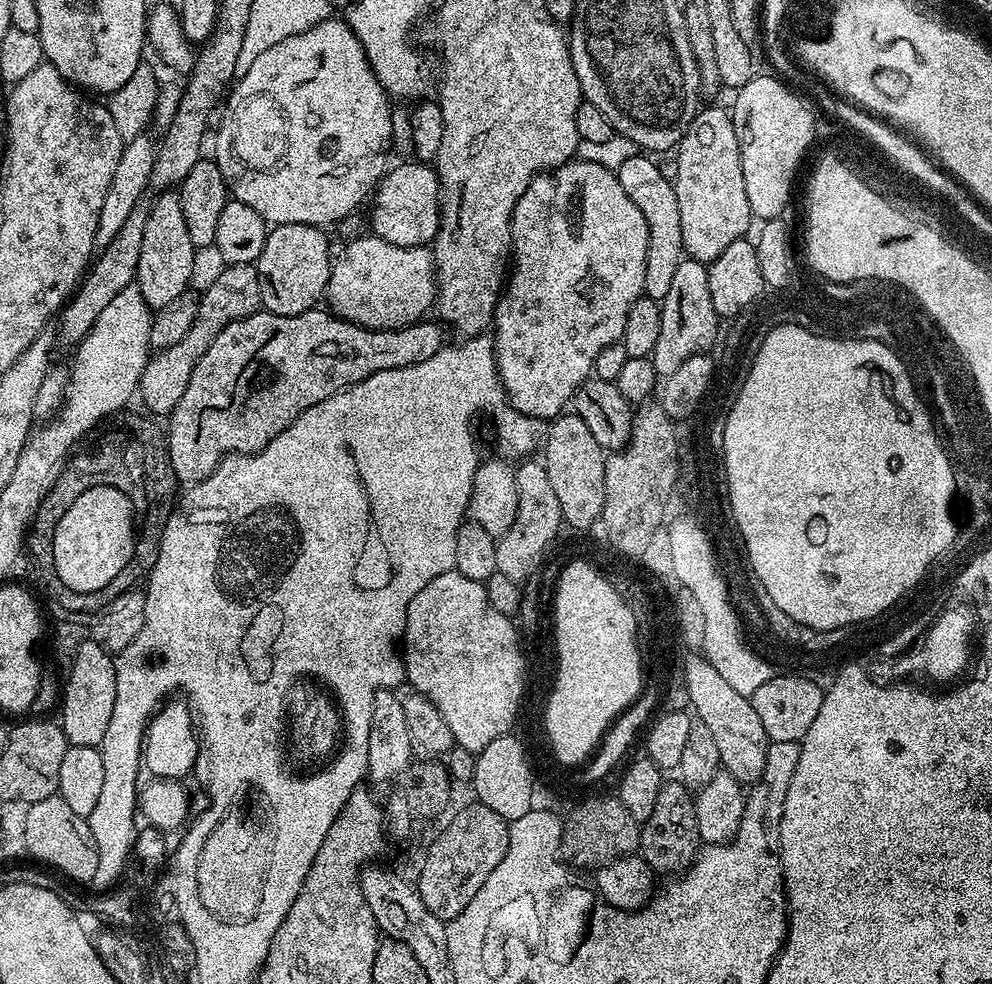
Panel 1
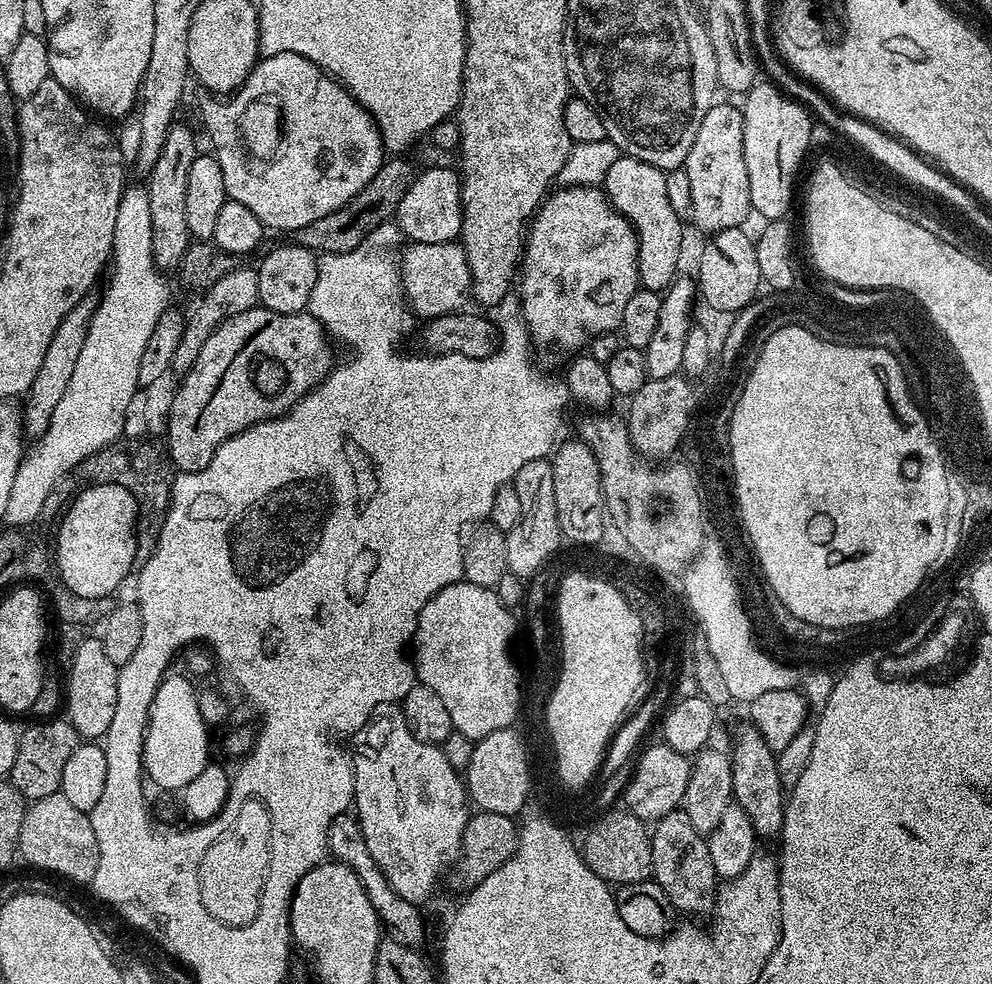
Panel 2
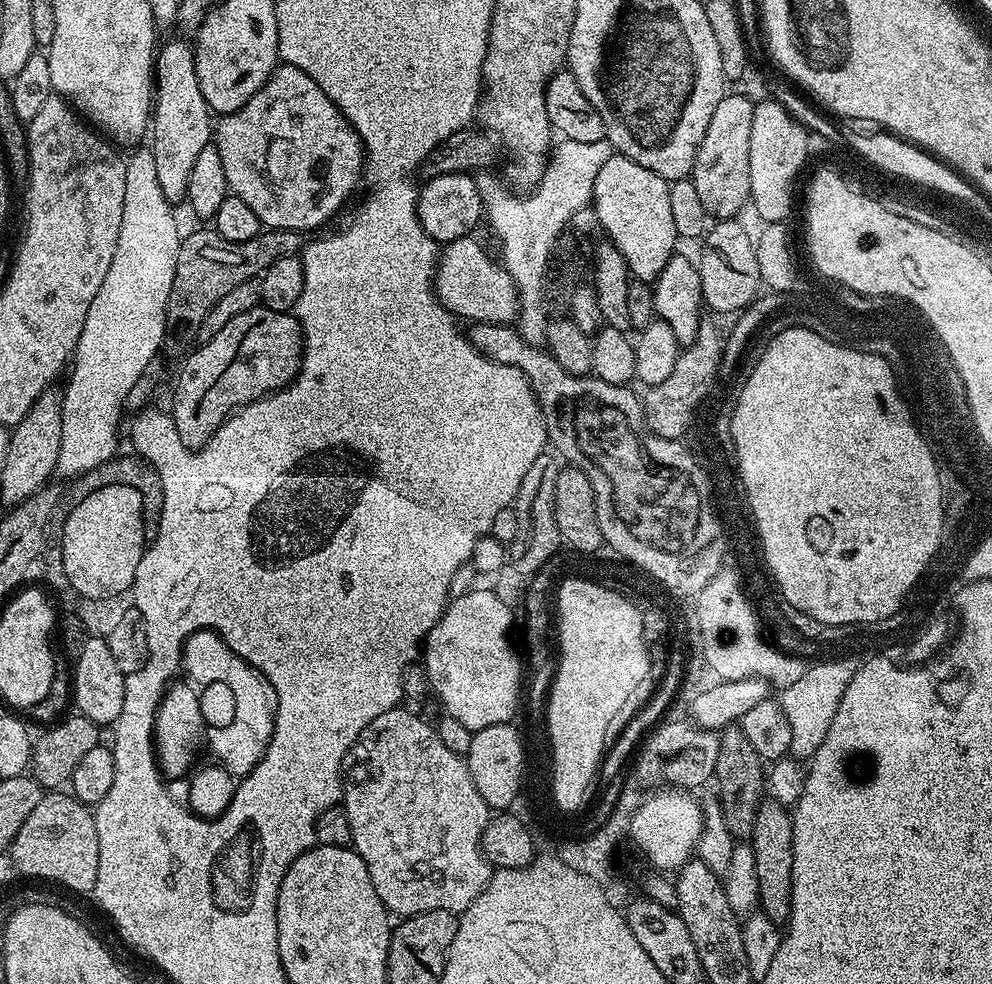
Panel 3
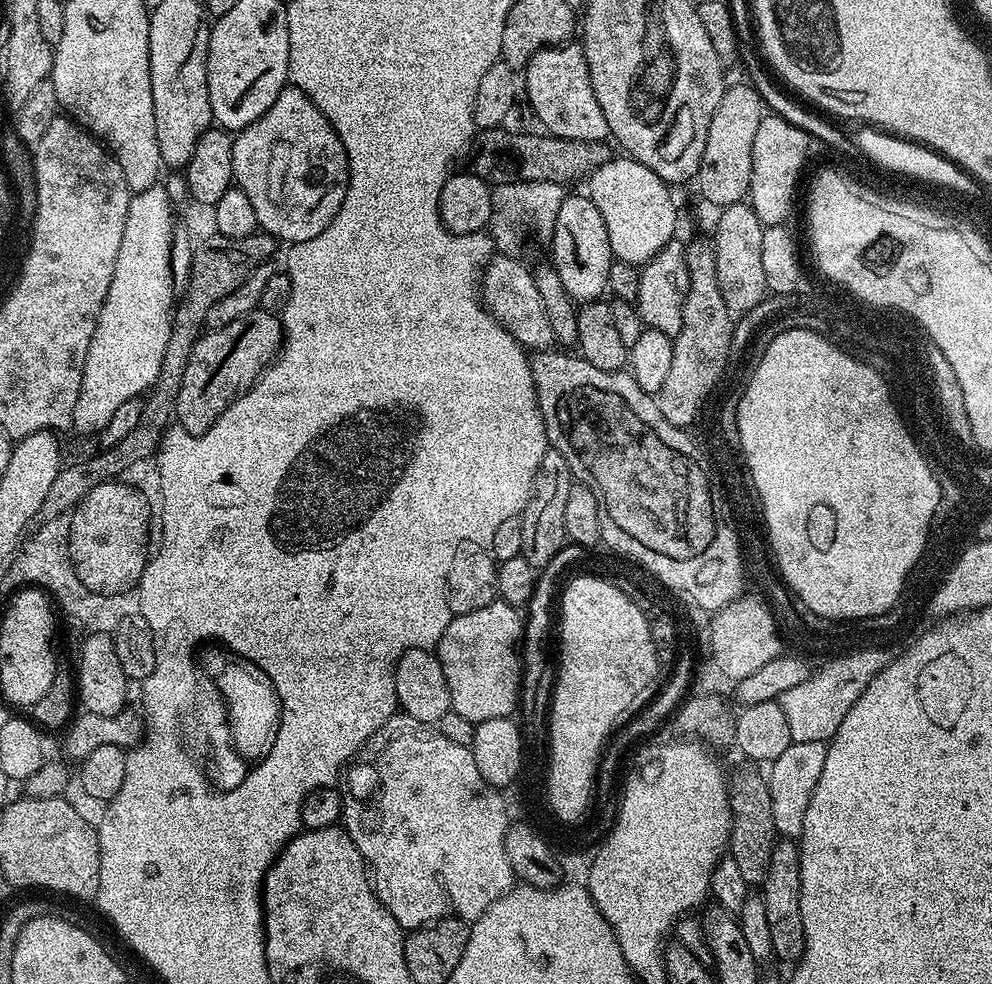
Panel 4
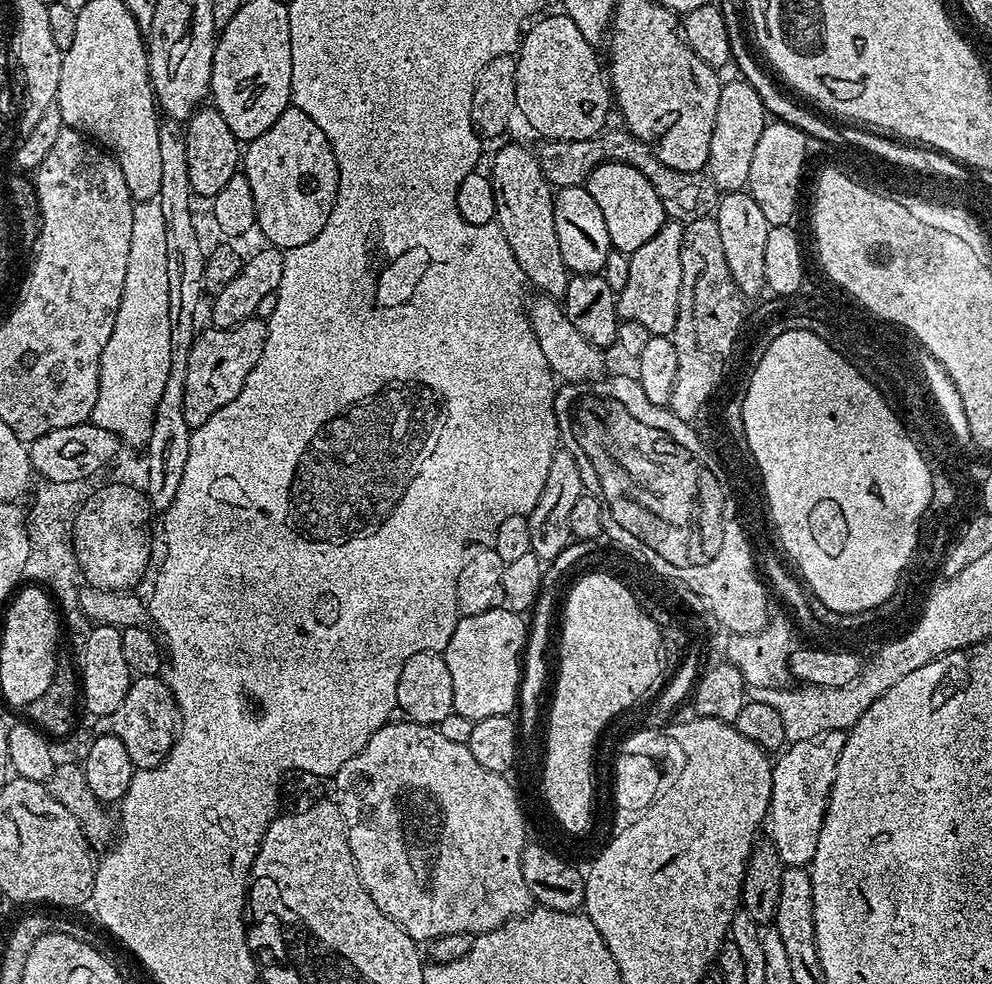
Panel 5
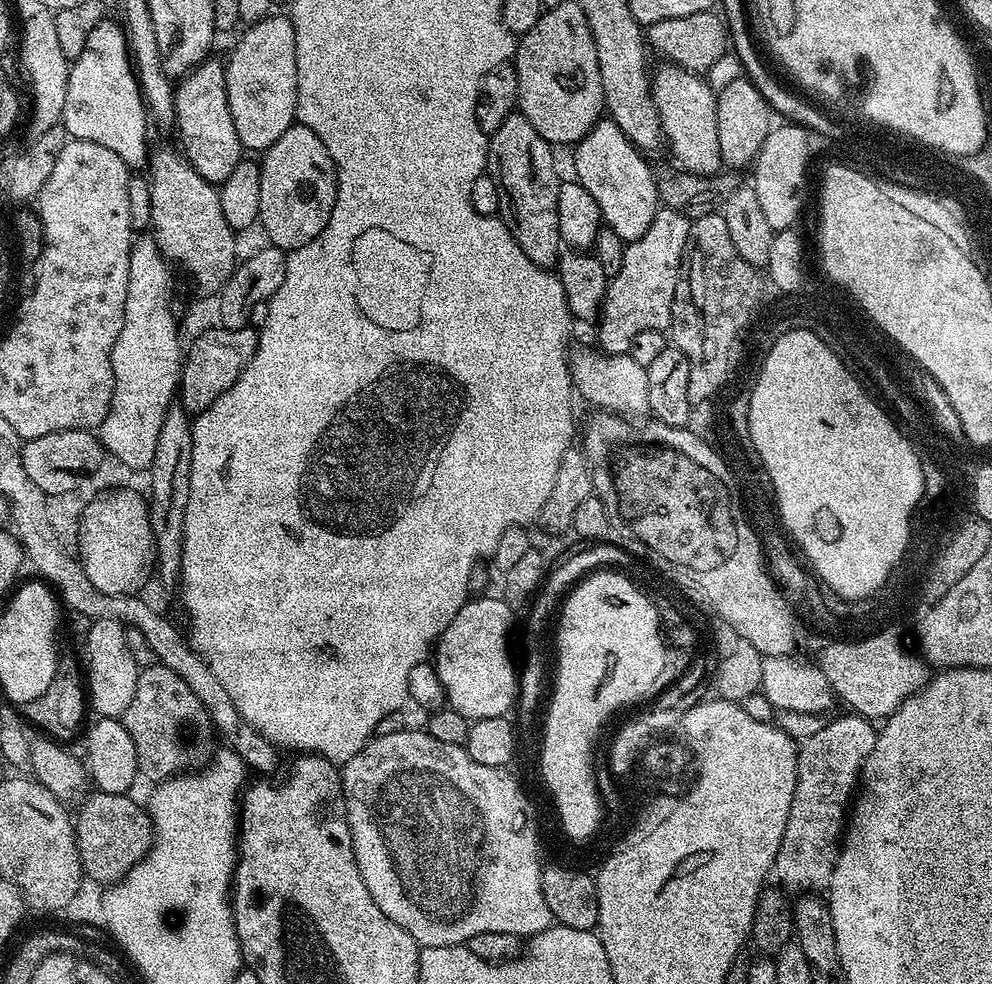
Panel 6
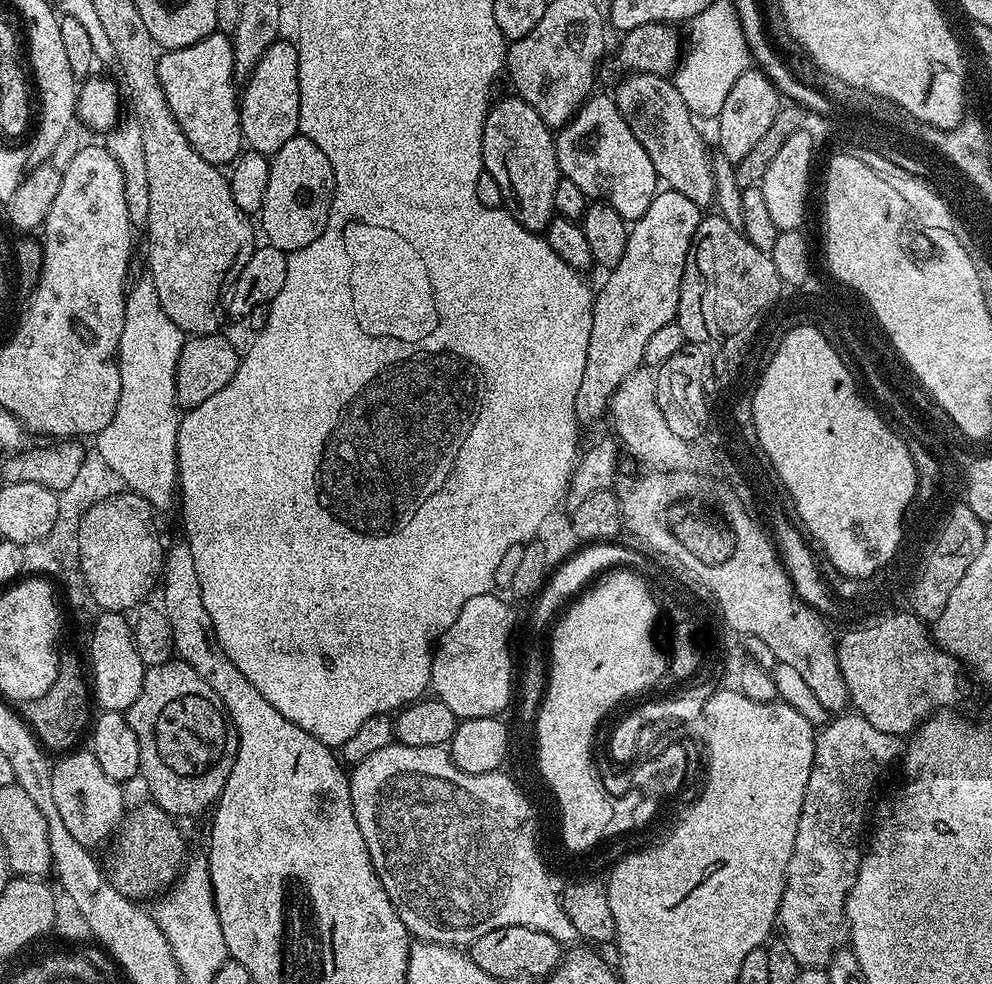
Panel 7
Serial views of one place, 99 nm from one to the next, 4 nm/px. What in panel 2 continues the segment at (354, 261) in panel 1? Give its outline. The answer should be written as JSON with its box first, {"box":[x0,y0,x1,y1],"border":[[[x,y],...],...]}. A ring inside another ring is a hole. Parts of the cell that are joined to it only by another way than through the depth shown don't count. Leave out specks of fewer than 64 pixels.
{"box":[399,242,472,318],"border":[[[459,242],[450,244],[409,243],[399,257],[400,281],[404,284],[404,298],[417,317],[431,318],[461,311],[464,299],[472,291],[472,275],[464,247]]]}

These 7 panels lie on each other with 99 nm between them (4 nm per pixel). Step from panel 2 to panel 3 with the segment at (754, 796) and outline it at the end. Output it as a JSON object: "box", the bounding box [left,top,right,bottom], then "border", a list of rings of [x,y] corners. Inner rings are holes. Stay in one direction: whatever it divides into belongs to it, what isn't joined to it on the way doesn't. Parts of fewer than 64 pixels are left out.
{"box":[750,799,794,925],"border":[[[765,799],[754,818],[750,843],[754,850],[754,870],[758,870],[759,907],[775,924],[783,925],[790,914],[794,878],[794,826],[791,811],[774,799]]]}

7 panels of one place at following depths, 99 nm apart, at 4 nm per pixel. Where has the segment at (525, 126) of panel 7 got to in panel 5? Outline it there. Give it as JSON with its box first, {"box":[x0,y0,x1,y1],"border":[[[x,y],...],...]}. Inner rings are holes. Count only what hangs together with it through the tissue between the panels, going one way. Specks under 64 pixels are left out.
{"box":[490,144,570,297],"border":[[[508,144],[497,150],[490,179],[496,195],[495,223],[506,234],[506,242],[510,242],[514,258],[518,258],[518,266],[522,266],[525,281],[545,297],[564,297],[570,271],[562,260],[554,230],[554,189],[542,174],[539,155],[520,144]]]}

